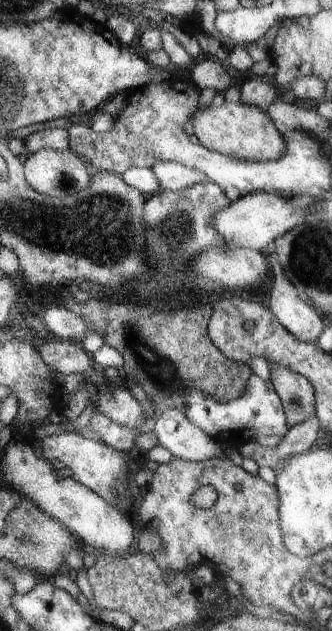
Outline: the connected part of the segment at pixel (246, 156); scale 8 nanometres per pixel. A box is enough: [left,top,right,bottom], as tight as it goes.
[191,103,285,161]

